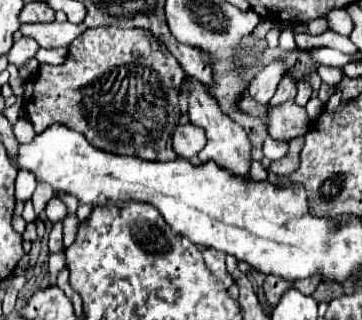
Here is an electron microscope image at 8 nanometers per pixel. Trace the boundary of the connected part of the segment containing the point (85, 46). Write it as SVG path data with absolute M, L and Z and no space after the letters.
M95 27L87 29L69 47L67 61L63 65L41 65L39 75L25 85L23 109L29 115L37 133L43 133L53 123L67 125L91 141L101 151L113 155L131 155L143 161L171 161L179 155L173 151L171 139L175 127L179 125L179 91L185 71L177 65L175 57L169 53L151 31L133 29L123 31L119 27Z

